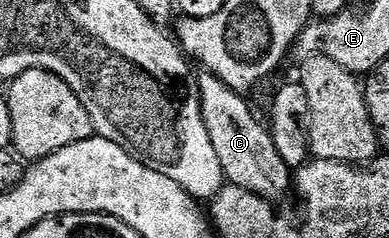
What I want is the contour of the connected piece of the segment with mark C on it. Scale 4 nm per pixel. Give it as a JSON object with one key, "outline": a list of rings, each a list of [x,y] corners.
{"outline":[[[206,72],[198,75],[199,99],[201,100],[201,116],[205,120],[205,128],[209,128],[209,140],[213,140],[213,149],[217,151],[217,160],[221,160],[221,172],[230,185],[245,188],[245,192],[253,192],[259,198],[276,200],[283,198],[293,190],[292,167],[281,160],[277,152],[277,144],[273,144],[271,131],[266,125],[259,123],[257,115],[251,111],[240,91],[226,86],[217,76]]]}

